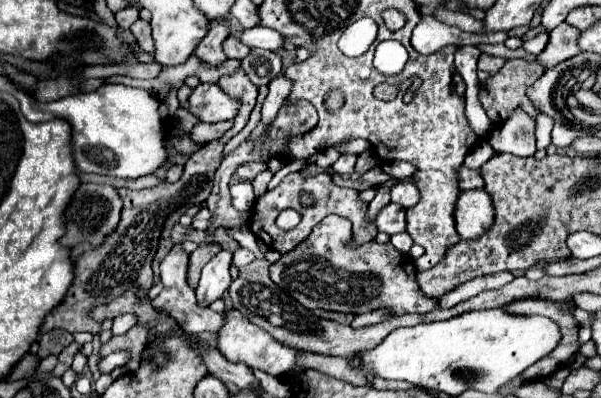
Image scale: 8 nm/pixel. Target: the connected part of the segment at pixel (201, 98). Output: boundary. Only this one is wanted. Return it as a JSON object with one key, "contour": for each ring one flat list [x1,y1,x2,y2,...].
{"contour":[[199,84,191,98,191,114,199,116,201,122,221,122,237,116,241,108,239,98,231,98,217,84]]}

